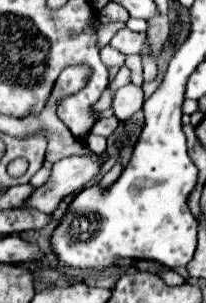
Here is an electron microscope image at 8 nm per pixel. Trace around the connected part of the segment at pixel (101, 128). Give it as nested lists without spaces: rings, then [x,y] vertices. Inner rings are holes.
[[[109,117],[109,119],[99,119],[95,125],[93,125],[93,129],[91,129],[91,133],[95,133],[95,135],[103,135],[103,137],[109,137],[115,129],[117,129],[117,125],[119,125],[119,119],[117,117]]]

